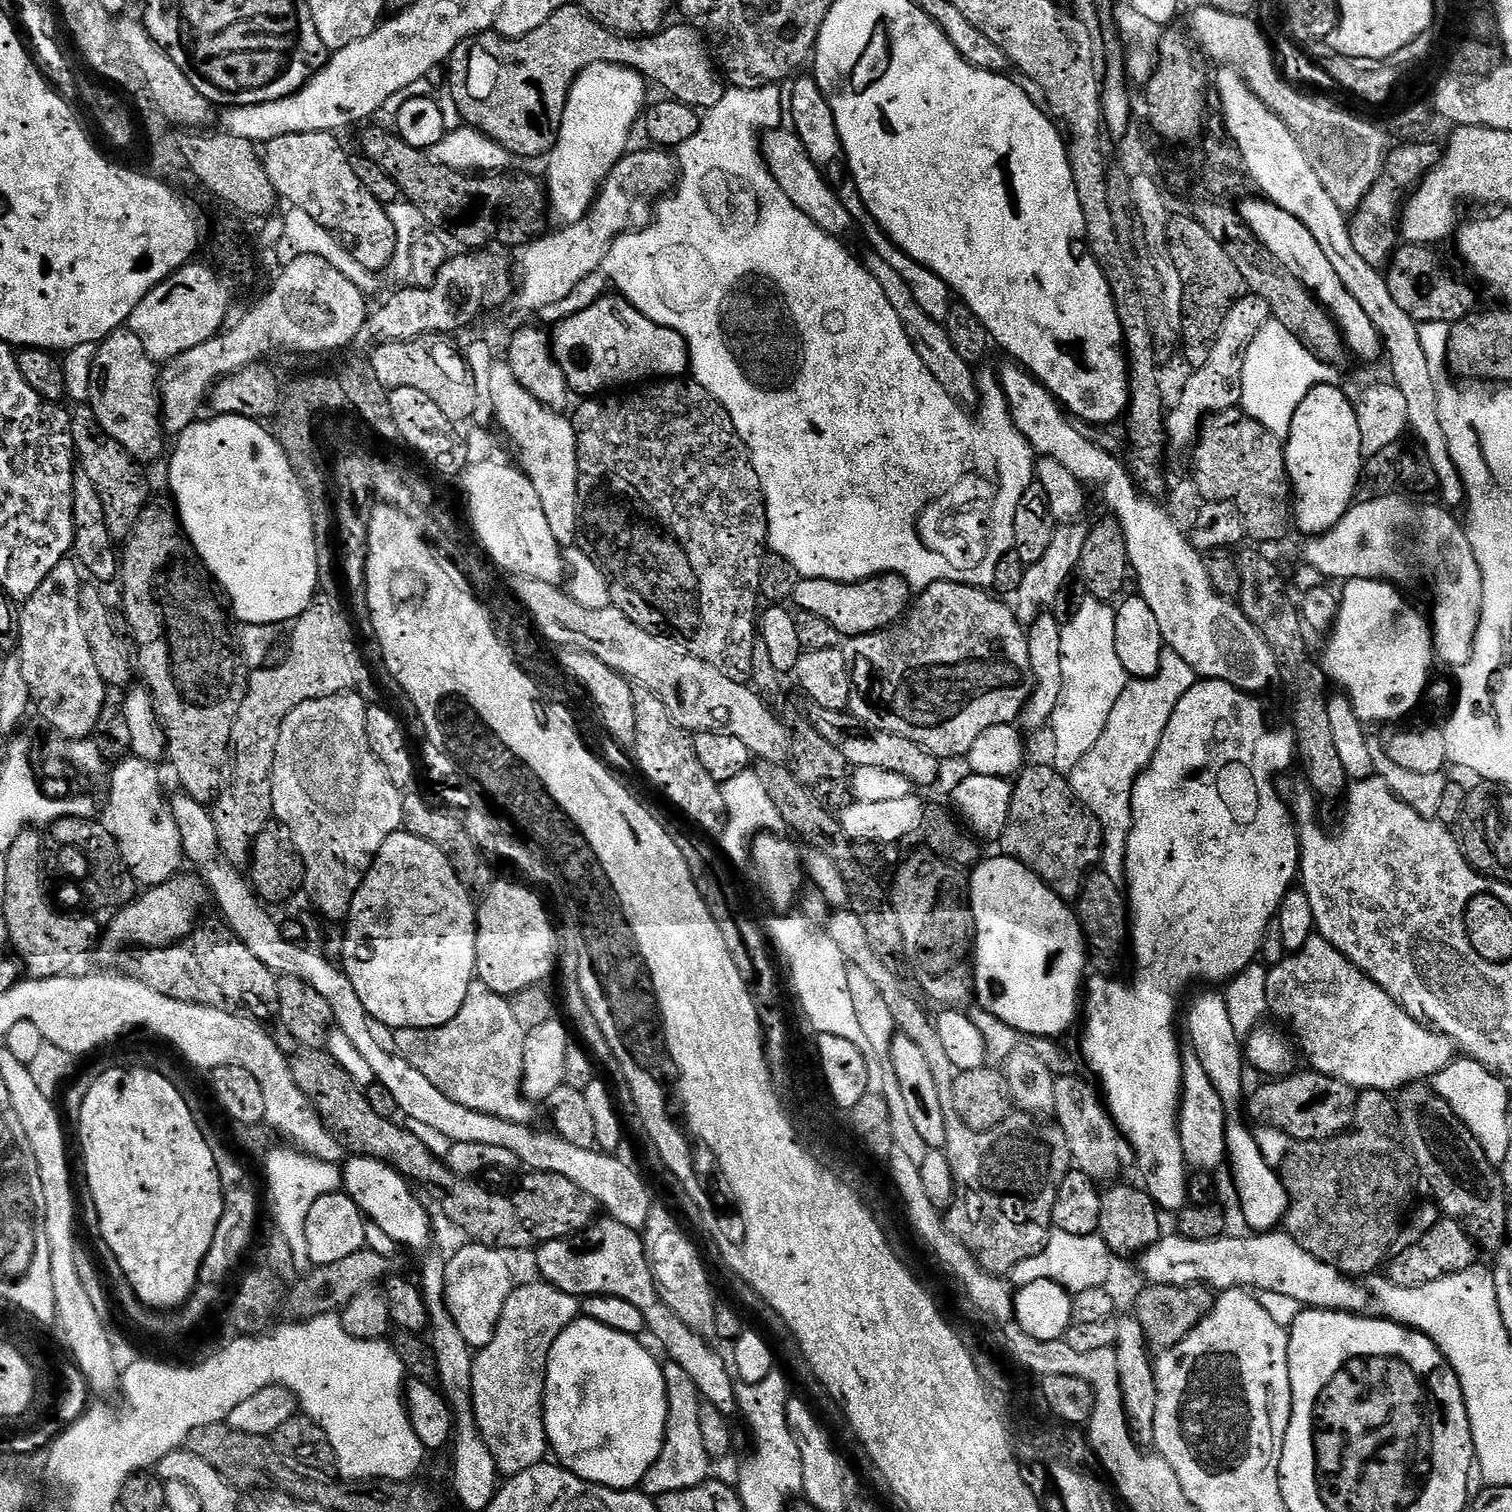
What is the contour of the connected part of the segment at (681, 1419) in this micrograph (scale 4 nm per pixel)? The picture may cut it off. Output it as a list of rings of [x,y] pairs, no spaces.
[[[668,1362],[663,1365],[666,1382],[666,1398],[668,1399],[668,1421],[664,1445],[650,1470],[644,1475],[642,1491],[653,1498],[662,1494],[670,1494],[674,1490],[686,1490],[709,1479],[710,1461],[706,1454],[706,1446],[702,1446],[702,1430],[698,1430],[698,1414],[702,1397],[696,1391],[694,1382],[682,1366]]]

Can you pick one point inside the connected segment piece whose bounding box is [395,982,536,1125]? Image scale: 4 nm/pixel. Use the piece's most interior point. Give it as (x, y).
(467, 1058)

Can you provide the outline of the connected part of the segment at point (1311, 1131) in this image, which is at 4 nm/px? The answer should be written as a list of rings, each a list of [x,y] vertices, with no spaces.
[[[1296,1070],[1270,1083],[1274,1084],[1264,1084],[1247,1097],[1246,1116],[1249,1121],[1257,1120],[1257,1125],[1282,1130],[1289,1141],[1333,1140],[1348,1131],[1356,1120],[1357,1089],[1326,1074]]]

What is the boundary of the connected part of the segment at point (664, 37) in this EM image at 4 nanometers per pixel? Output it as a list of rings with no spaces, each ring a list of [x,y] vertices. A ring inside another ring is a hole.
[[[569,2],[565,8],[558,11],[538,30],[526,34],[520,40],[507,40],[504,36],[497,36],[495,31],[489,30],[478,36],[471,36],[453,50],[446,61],[448,68],[448,92],[460,111],[465,125],[475,128],[482,135],[490,137],[496,144],[500,144],[513,157],[541,156],[547,157],[556,146],[556,139],[562,126],[562,114],[572,89],[572,83],[586,66],[591,64],[614,64],[632,68],[640,73],[647,81],[656,82],[667,88],[670,96],[677,102],[653,104],[650,108],[652,121],[648,128],[654,143],[664,150],[678,150],[682,142],[690,142],[694,134],[698,134],[701,113],[691,108],[707,110],[713,108],[722,100],[727,92],[727,85],[719,67],[716,65],[707,39],[696,28],[688,24],[669,25],[653,36],[632,37],[618,35],[610,31],[594,18],[590,18],[575,3]]]

